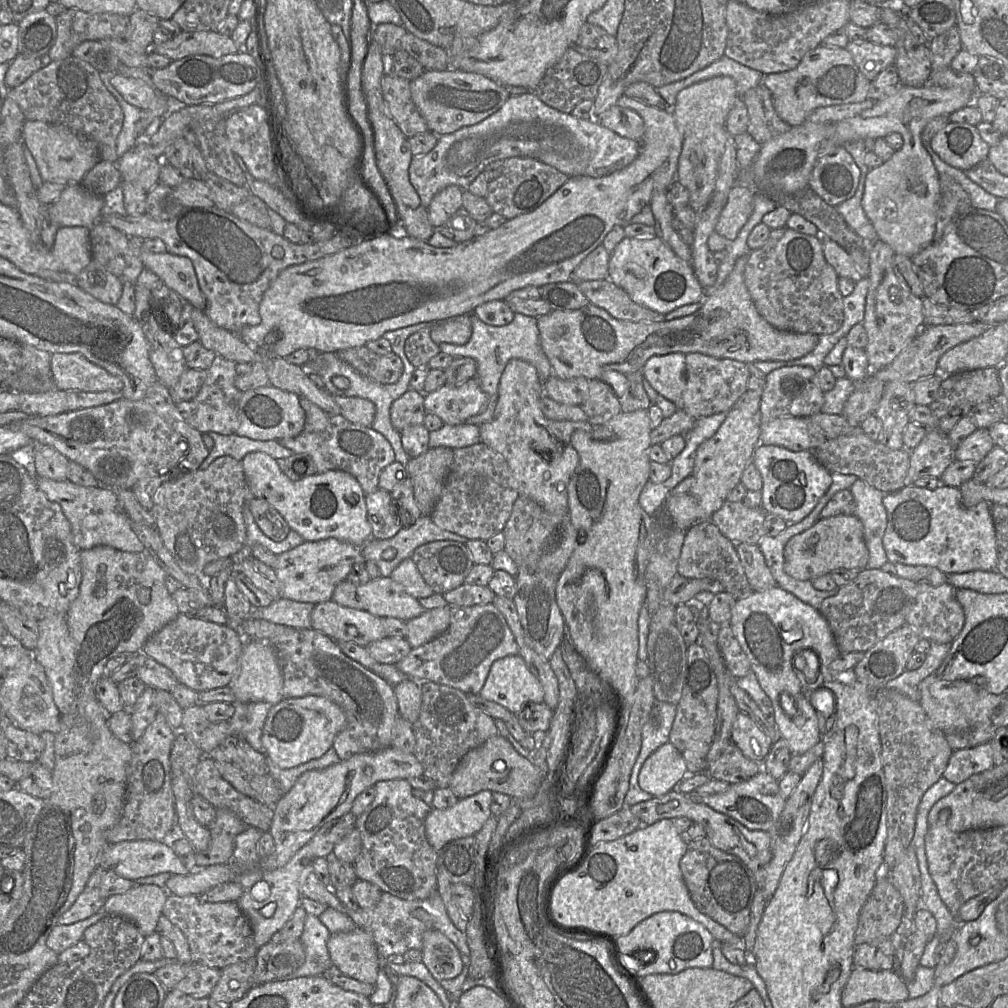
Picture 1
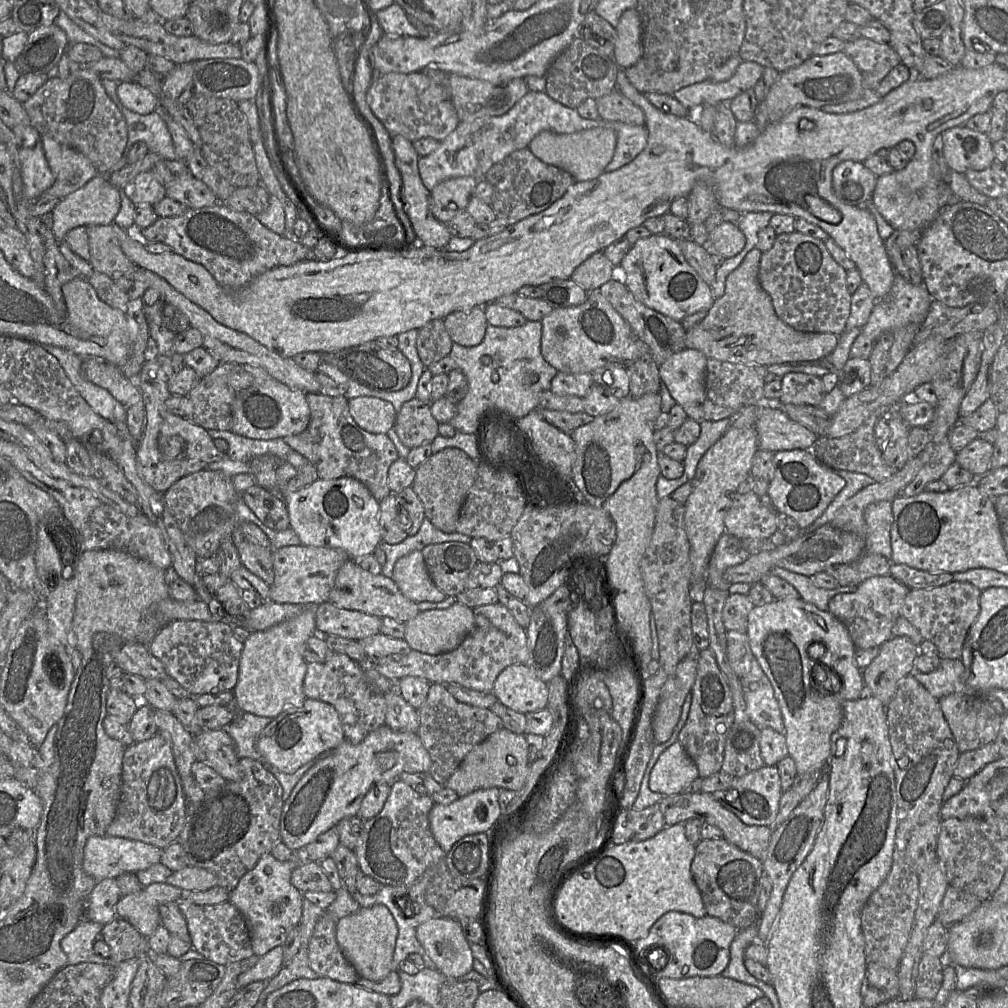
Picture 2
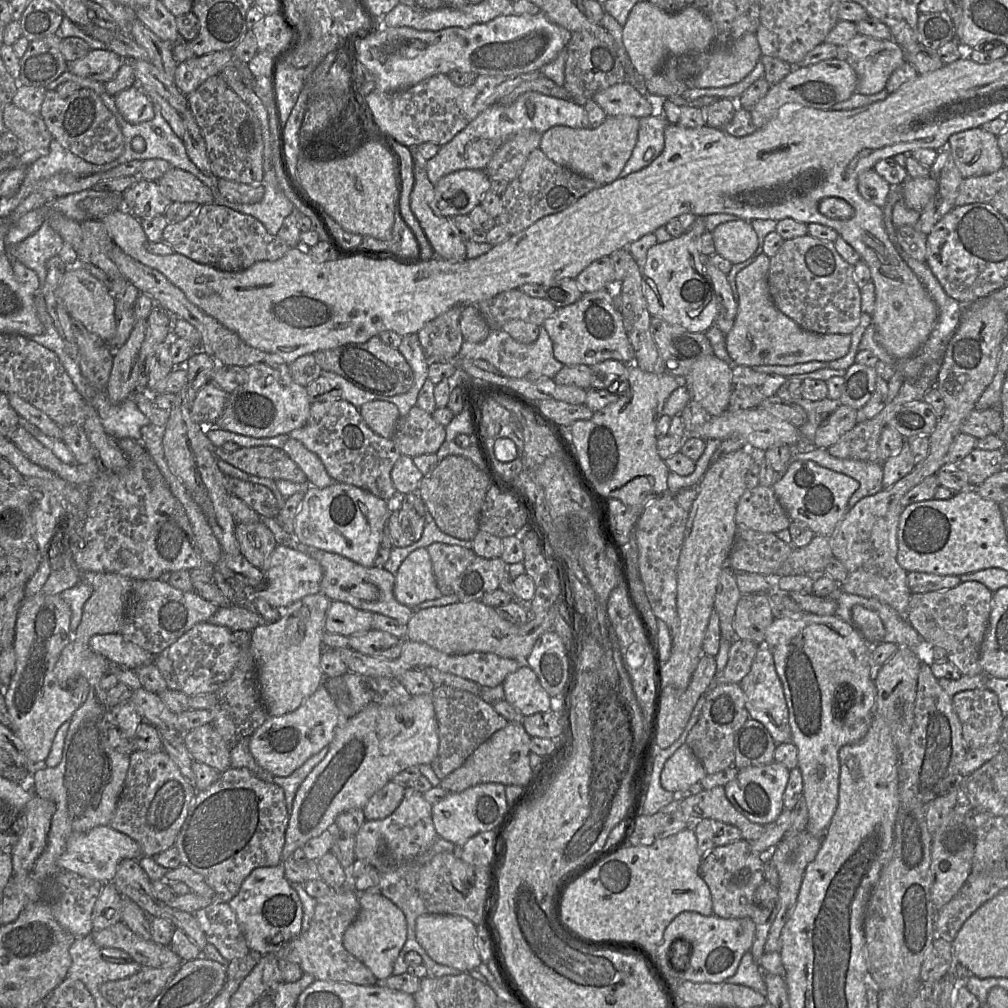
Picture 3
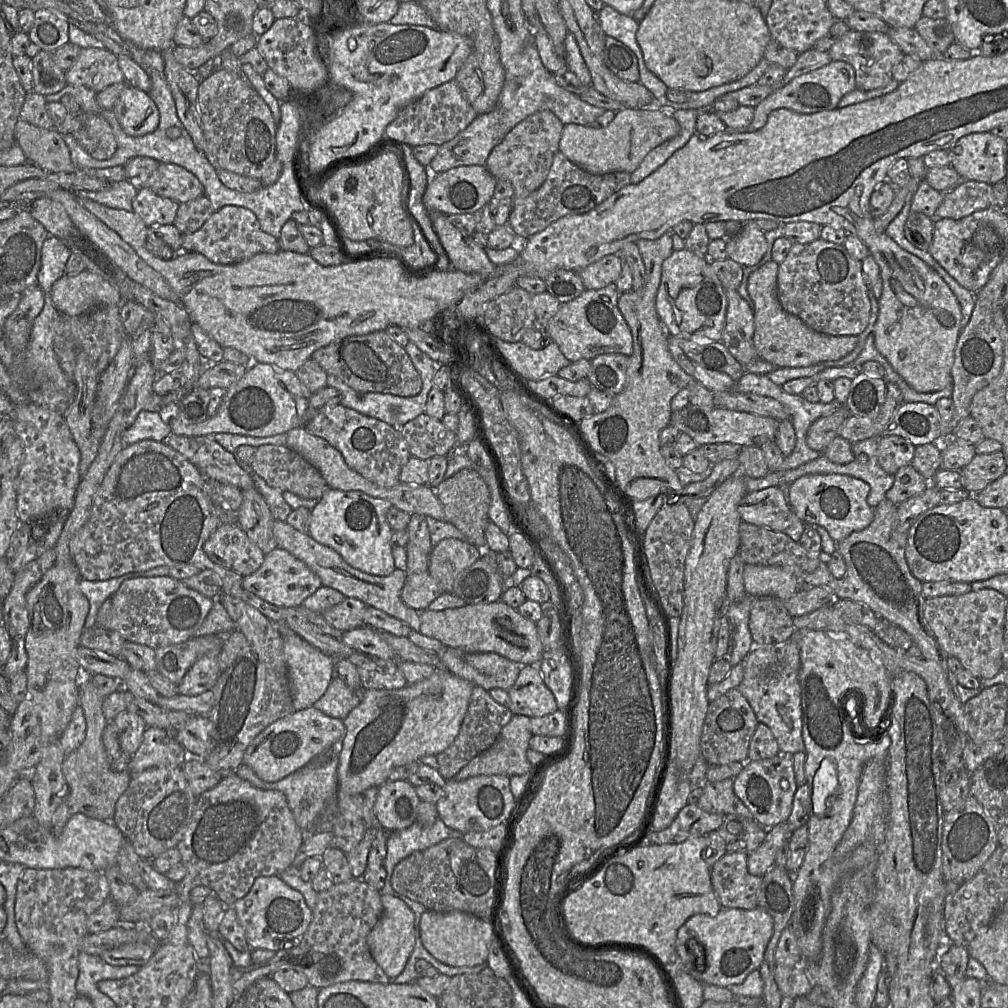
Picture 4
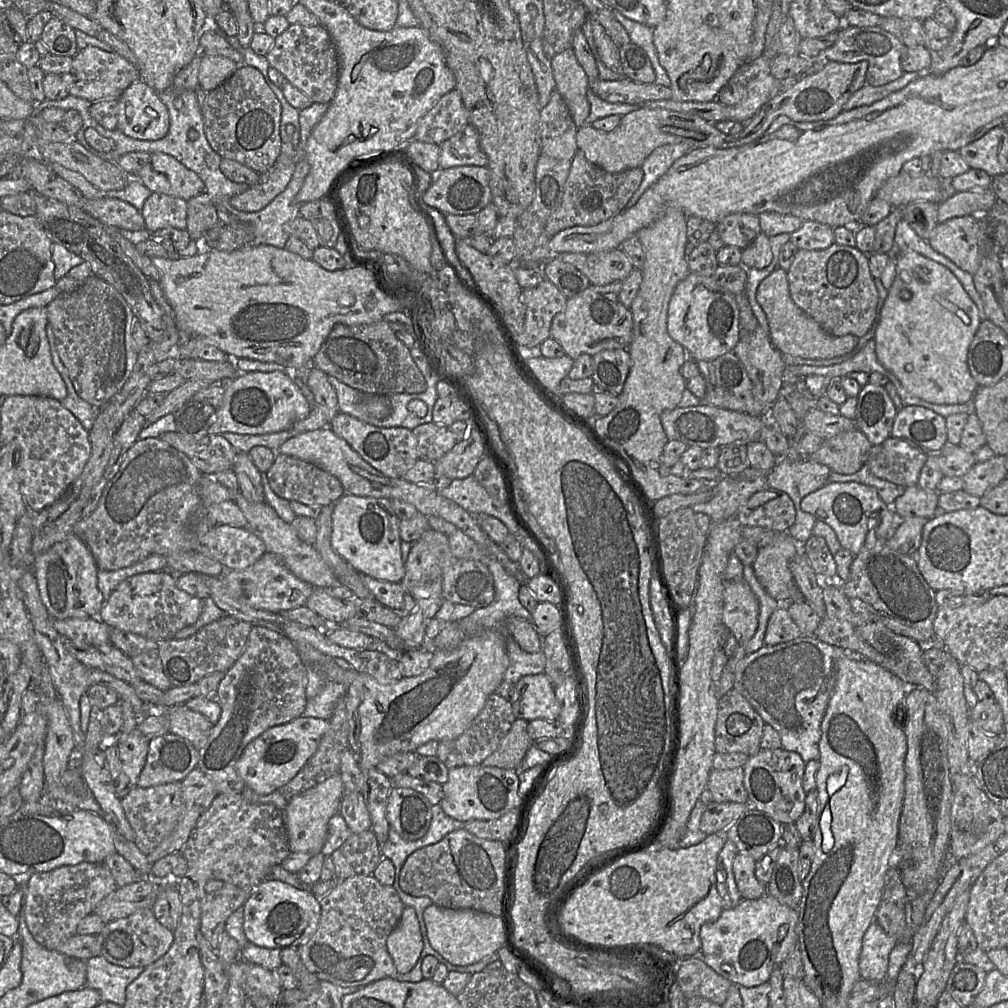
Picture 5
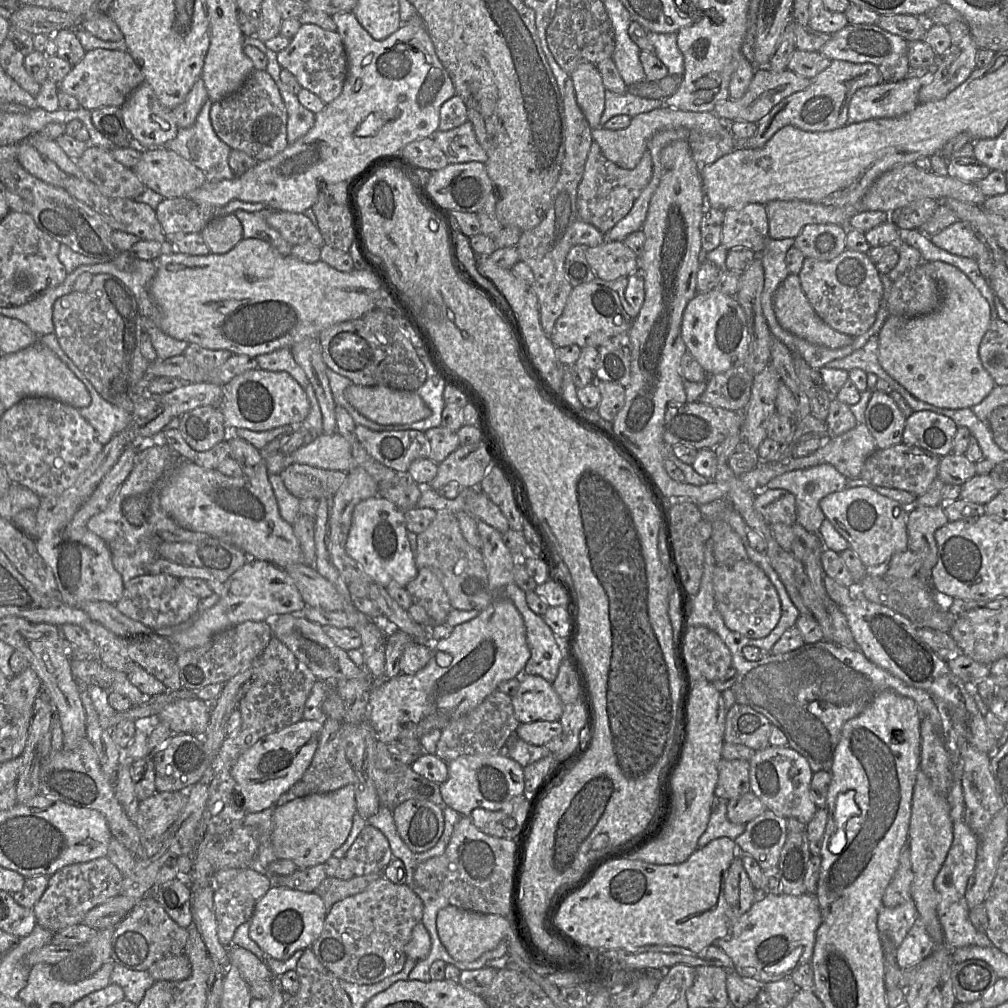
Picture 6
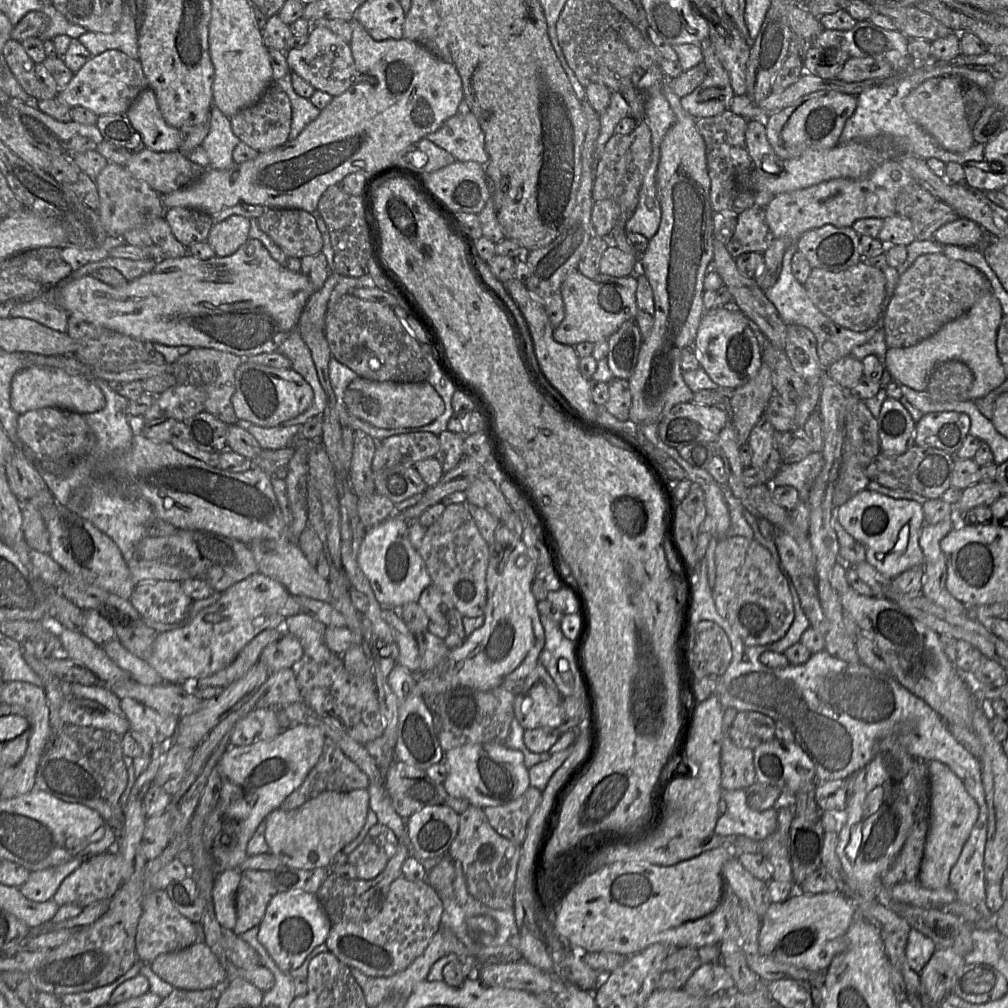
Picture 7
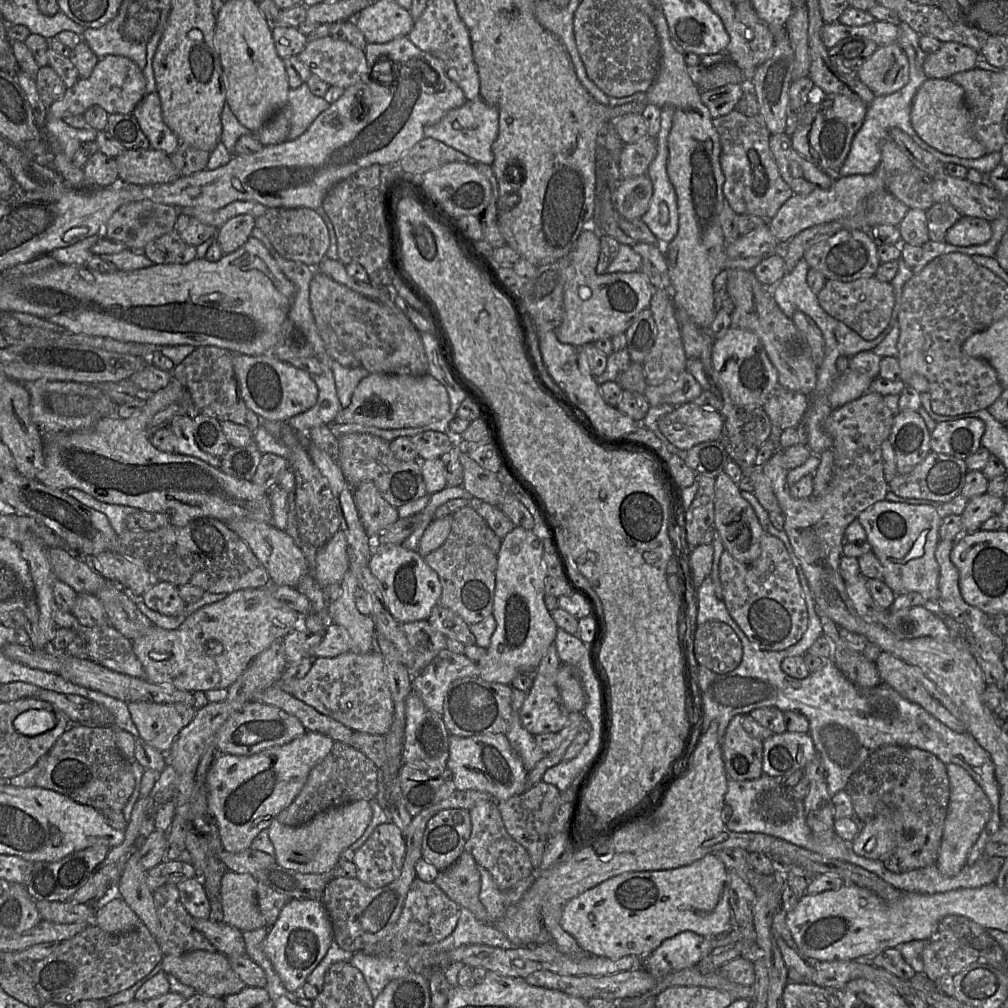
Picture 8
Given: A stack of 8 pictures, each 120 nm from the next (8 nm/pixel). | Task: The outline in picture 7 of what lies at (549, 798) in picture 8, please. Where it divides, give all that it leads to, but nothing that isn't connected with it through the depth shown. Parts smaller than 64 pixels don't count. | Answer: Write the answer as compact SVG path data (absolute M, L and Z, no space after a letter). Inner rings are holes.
M534 786L518 798L501 806L483 808L492 828L501 836L522 845L527 835L527 826L541 802L543 791Z

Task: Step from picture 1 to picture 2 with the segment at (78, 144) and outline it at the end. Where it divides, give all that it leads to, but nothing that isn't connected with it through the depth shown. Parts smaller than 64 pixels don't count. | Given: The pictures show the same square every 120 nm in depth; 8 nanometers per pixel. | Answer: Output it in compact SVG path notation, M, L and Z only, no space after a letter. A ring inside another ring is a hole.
M40 136L39 143L55 176L54 184L42 195L61 200L98 174L90 160L80 152L47 136Z

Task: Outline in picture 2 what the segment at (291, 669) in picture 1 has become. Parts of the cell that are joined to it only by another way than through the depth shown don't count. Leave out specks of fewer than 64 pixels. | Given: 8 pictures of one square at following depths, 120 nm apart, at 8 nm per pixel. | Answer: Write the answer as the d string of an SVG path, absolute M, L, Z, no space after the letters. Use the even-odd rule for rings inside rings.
M332 651L331 657L323 663L307 663L303 691L306 698L329 703L336 709L342 723L344 738L353 745L359 744L370 732L386 724L384 695L375 693L369 688L363 668L347 655Z

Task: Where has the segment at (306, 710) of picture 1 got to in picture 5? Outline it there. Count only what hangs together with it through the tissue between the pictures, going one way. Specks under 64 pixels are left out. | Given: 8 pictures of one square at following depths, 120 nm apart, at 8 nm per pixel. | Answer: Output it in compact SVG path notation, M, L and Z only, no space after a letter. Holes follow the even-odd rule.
M300 717L264 731L244 749L236 764L242 781L259 795L268 795L286 785L308 759L317 751L320 741L330 727L329 720Z

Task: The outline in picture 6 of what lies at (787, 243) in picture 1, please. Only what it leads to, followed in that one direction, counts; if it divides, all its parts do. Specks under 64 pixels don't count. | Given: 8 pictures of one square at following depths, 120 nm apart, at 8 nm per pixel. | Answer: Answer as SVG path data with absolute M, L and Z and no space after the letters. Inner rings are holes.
M846 249L829 261L806 257L798 277L816 314L834 330L855 338L874 324L883 296L883 285L880 273L866 253Z

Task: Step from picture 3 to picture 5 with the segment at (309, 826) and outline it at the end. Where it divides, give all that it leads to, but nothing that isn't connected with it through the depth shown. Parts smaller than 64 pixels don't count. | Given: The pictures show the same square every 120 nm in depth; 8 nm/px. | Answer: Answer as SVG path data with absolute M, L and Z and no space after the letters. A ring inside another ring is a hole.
M490 629L470 636L452 650L435 649L432 639L425 637L425 641L419 649L427 649L433 653L428 669L418 676L402 677L397 682L390 684L381 684L368 674L342 668L337 664L335 658L316 650L307 642L292 643L306 667L312 667L319 672L326 682L337 682L346 687L354 685L361 692L359 705L360 754L358 756L361 769L376 767L385 756L398 752L414 752L419 746L429 741L440 742L460 736L482 710L487 698L503 682L504 673L510 664L506 634L500 629Z

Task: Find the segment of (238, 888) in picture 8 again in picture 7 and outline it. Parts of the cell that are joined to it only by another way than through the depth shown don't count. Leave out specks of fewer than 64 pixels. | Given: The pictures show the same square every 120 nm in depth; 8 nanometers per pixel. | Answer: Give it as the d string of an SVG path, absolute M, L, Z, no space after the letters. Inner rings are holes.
M223 870L221 871L215 880L213 888L213 902L215 908L215 915L220 925L226 929L225 931L232 931L236 925L237 913L236 913L236 893L238 885L241 879L241 872L239 870Z

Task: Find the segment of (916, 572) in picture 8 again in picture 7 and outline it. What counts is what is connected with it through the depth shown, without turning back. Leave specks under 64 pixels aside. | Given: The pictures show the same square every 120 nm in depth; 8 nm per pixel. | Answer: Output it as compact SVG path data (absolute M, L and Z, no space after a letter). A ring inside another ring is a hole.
M865 489L836 508L836 516L855 541L864 546L866 561L885 577L892 580L912 567L923 566L924 555L919 545L925 524L922 504Z

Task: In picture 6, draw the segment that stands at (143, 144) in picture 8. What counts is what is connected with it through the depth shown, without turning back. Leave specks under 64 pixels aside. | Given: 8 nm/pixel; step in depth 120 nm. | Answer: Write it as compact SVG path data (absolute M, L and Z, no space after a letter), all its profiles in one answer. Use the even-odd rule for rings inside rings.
M108 106L92 110L91 120L95 128L116 147L130 147L134 138L123 123L119 107Z

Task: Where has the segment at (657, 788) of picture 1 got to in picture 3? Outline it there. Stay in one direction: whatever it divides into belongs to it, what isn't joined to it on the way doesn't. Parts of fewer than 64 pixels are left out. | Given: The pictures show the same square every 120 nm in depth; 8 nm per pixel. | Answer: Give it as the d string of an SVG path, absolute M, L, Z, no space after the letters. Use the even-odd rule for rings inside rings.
M684 744L666 761L660 782L665 790L677 793L701 782L706 775L702 763L691 748Z

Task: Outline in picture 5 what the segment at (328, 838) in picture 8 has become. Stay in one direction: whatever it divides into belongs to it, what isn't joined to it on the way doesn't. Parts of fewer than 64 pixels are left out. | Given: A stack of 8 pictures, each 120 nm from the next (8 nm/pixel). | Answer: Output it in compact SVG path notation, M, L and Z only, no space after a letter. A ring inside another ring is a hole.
M337 774L289 800L283 813L291 853L304 852L314 856L322 851L328 835L329 820L339 813L343 796L343 781Z

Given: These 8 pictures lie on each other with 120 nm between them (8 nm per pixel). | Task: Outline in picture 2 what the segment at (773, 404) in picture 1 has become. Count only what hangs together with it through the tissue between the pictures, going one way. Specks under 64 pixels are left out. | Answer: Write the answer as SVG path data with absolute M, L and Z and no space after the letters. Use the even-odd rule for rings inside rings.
M789 372L781 377L779 402L818 406L825 395L821 378L801 372Z

